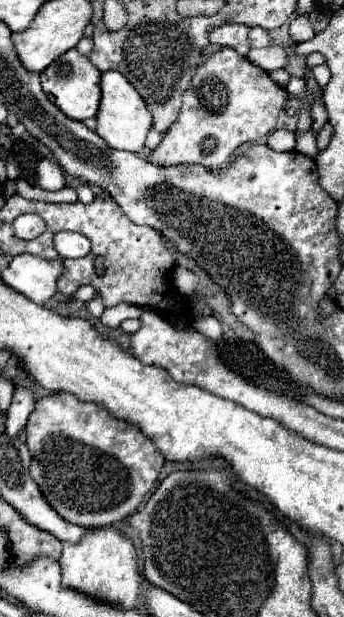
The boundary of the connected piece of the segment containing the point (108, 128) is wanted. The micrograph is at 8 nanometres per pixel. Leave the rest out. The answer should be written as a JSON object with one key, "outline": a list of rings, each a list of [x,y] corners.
{"outline":[[[102,73],[102,109],[96,115],[98,129],[96,133],[114,149],[124,149],[132,153],[142,153],[146,149],[146,135],[152,129],[152,113],[148,111],[144,99],[130,85],[130,81],[118,73]]]}

